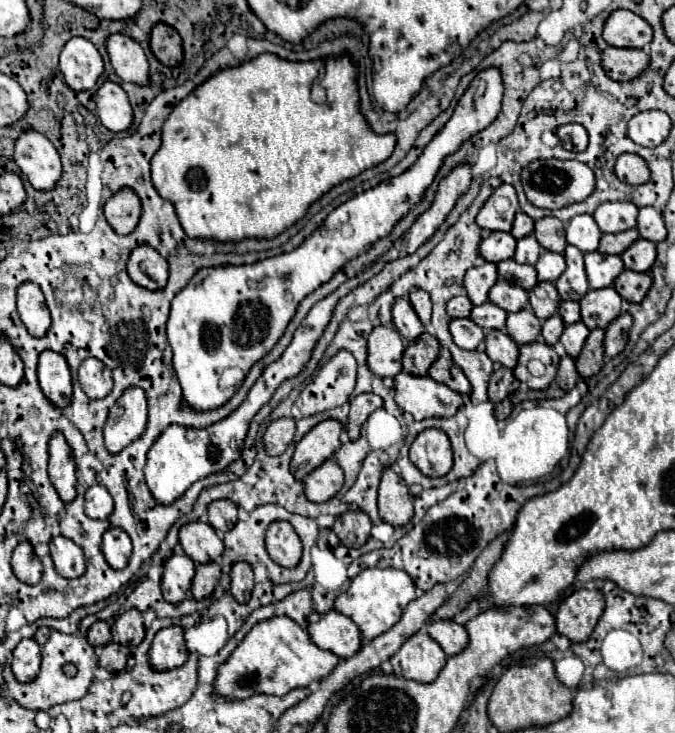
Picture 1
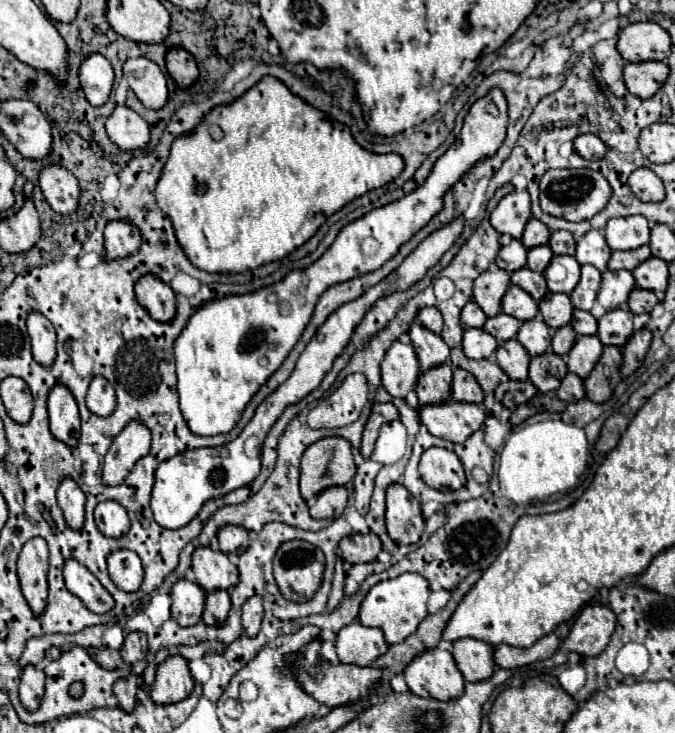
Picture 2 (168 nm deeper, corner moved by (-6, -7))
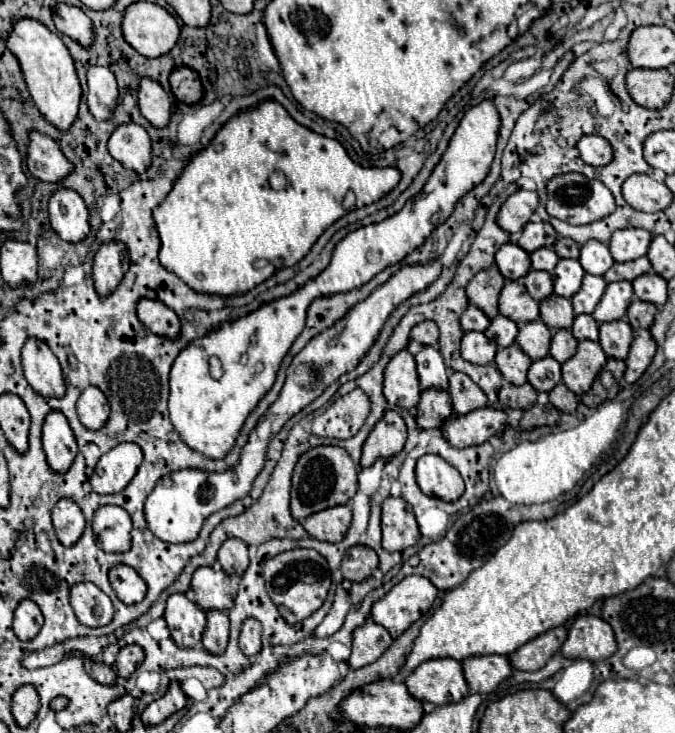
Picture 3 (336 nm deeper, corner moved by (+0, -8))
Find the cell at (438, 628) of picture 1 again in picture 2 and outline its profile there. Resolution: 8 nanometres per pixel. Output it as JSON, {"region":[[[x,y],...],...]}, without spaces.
{"region":[[[459,639],[453,643],[451,653],[465,681],[485,681],[497,667],[493,661],[495,649],[489,643],[477,643],[477,639]]]}

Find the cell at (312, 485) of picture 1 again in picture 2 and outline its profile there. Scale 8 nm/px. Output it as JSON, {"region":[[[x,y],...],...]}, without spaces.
{"region":[[[329,487],[315,499],[309,513],[313,519],[337,519],[345,511],[347,503],[349,495],[345,487]]]}

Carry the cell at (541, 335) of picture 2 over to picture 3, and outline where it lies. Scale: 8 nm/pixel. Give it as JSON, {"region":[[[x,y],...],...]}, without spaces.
{"region":[[[533,320],[519,328],[515,342],[531,360],[539,360],[549,354],[551,336],[553,336],[551,328],[547,328],[541,320]]]}

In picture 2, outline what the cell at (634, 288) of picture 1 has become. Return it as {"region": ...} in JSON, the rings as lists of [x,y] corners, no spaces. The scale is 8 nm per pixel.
{"region":[[[637,287],[629,295],[631,313],[651,313],[657,303],[659,303],[659,299],[657,299],[657,295],[653,291],[645,291],[645,289]]]}

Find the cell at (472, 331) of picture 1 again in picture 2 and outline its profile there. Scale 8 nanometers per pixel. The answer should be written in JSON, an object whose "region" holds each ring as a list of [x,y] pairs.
{"region":[[[465,329],[463,351],[469,359],[487,359],[497,349],[497,341],[485,329]]]}

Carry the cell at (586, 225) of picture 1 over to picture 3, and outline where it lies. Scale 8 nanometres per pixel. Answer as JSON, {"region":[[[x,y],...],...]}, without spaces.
{"region":[[[587,240],[581,246],[579,262],[581,262],[581,266],[583,266],[585,272],[595,274],[595,276],[603,276],[611,268],[611,264],[615,260],[611,258],[609,248],[603,242],[599,242],[599,240]]]}

